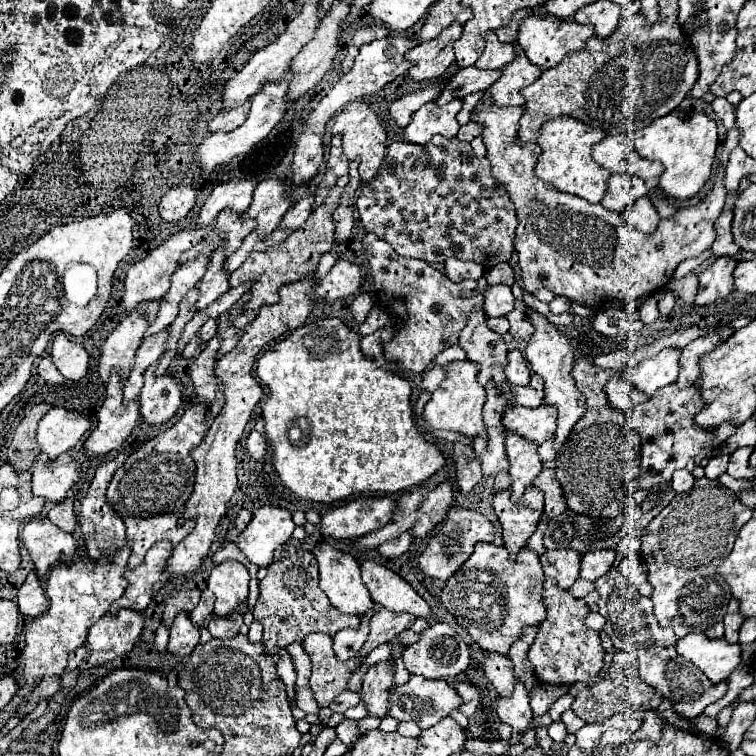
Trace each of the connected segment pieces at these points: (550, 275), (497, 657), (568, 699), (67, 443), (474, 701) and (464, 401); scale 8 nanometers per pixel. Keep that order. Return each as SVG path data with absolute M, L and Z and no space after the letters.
M482 108L472 112L472 120L478 118L486 130L482 140L488 148L486 158L492 164L492 174L500 180L510 200L516 206L518 228L514 238L514 250L522 268L522 288L534 292L548 288L558 296L566 296L572 302L586 304L594 310L628 310L636 312L648 296L664 288L672 278L676 266L686 258L696 258L708 250L716 238L714 220L720 216L726 202L724 172L730 152L738 146L740 130L732 128L726 136L724 150L720 154L714 186L702 202L696 206L678 208L672 218L662 218L658 230L652 234L638 232L626 222L620 212L610 212L600 204L590 204L582 198L574 198L556 190L548 182L542 182L536 174L536 158L540 156L538 144L518 142L518 122L524 108Z
M490 652L490 654L484 656L482 668L484 668L486 678L498 690L500 696L510 696L512 694L516 678L514 678L514 672L512 672L514 664L512 664L512 660L508 656Z
M566 694L566 696L562 696L562 698L558 698L552 706L550 706L550 710L548 710L548 716L552 718L552 720L560 720L560 714L566 710L566 708L570 708L570 704L574 702L574 698L570 696L570 694Z
M52 408L38 424L38 444L52 460L64 452L70 452L80 438L90 430L92 422L80 412L66 408Z
M454 682L452 686L454 686L454 690L460 694L460 698L464 700L460 712L470 718L470 716L476 712L478 704L480 704L480 692L478 692L478 688L472 686L472 684L468 684L468 682Z
M462 360L462 362L448 362L444 370L446 370L446 378L440 382L440 386L432 392L430 400L426 402L424 420L430 422L434 428L456 430L470 438L484 434L486 426L482 422L482 406L486 402L486 390L476 380L478 366L470 360Z

